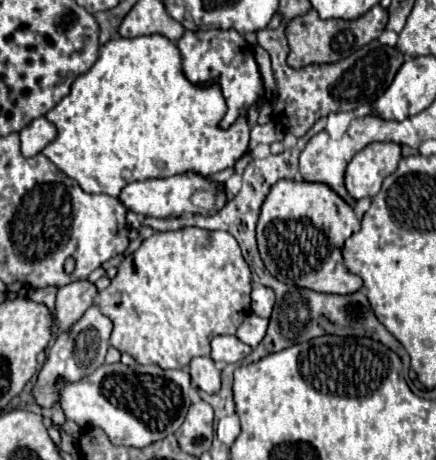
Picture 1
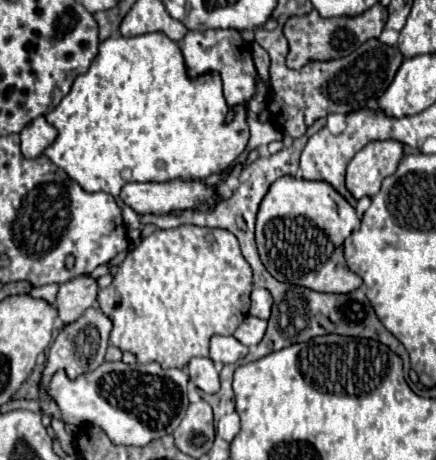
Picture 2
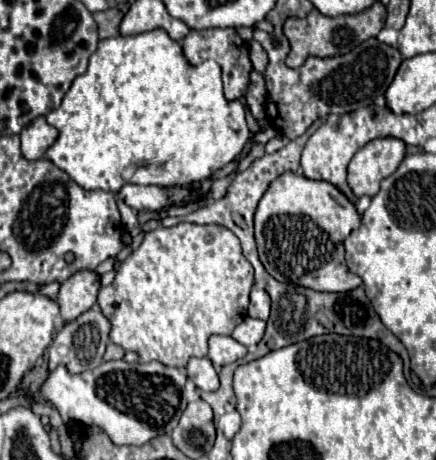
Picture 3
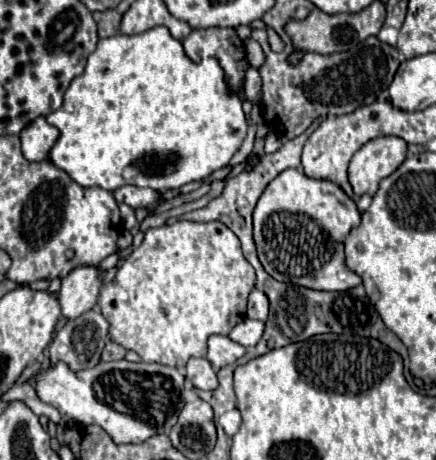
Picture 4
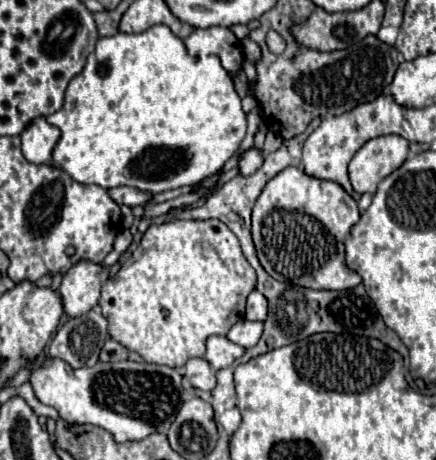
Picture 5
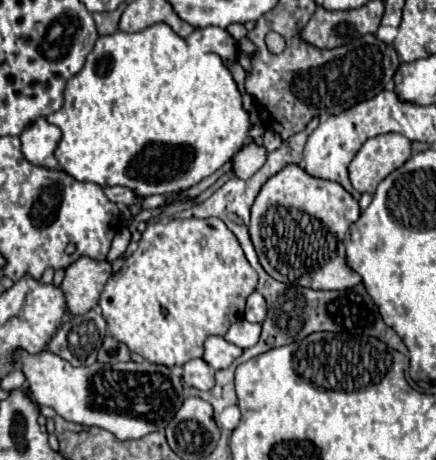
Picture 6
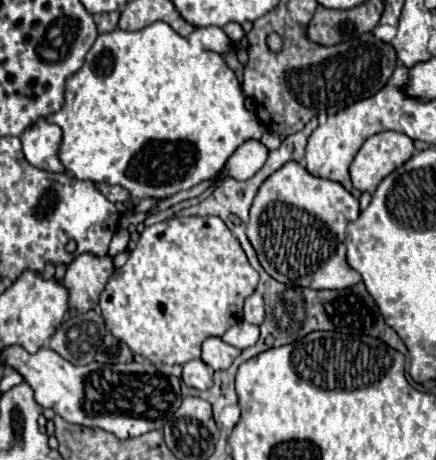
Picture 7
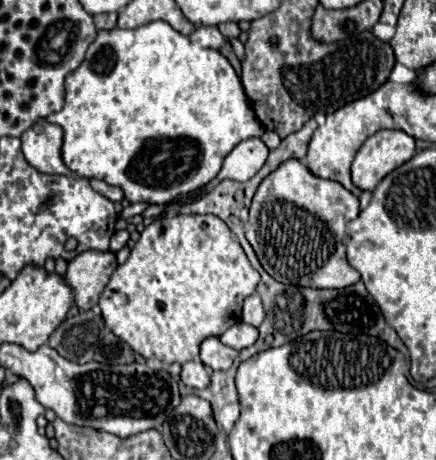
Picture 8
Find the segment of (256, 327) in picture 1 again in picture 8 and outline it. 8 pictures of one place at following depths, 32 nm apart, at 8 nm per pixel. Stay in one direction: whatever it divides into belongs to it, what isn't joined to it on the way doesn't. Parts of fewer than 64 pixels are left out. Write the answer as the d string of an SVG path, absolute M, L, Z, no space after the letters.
M238 322L234 324L232 328L228 328L220 340L226 344L226 346L232 346L236 350L242 350L242 348L248 348L252 346L256 340L258 340L258 328L254 328L252 324L246 324L246 322Z

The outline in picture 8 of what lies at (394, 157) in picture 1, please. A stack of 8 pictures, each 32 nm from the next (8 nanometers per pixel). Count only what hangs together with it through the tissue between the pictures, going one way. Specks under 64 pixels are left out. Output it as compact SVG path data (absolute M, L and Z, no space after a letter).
M380 130L358 150L352 162L352 182L360 190L374 190L394 168L414 156L414 138L400 130Z

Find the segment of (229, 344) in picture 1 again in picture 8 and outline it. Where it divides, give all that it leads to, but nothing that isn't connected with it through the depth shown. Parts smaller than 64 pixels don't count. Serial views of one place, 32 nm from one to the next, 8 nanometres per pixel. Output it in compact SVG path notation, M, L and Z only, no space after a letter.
M206 338L200 346L200 360L212 370L228 370L240 352L222 344L220 338Z

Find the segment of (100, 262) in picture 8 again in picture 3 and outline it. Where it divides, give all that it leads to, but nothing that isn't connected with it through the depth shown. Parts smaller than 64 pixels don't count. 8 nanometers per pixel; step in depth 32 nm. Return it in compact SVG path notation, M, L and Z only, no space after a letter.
M78 272L62 282L56 304L60 306L60 316L64 322L76 320L82 312L94 306L100 290L100 280L94 272Z

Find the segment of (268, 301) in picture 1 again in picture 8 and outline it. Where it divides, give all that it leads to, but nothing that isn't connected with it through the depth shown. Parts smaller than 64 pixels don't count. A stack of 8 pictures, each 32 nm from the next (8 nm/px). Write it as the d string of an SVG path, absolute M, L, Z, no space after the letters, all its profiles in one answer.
M252 294L244 300L244 310L242 310L242 320L252 324L252 326L260 326L264 320L264 308L262 308L262 300L258 294Z

